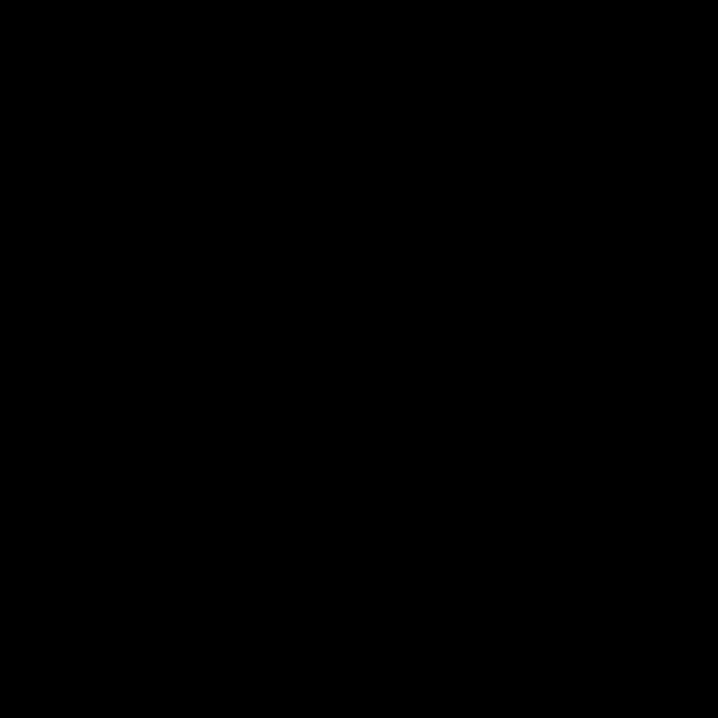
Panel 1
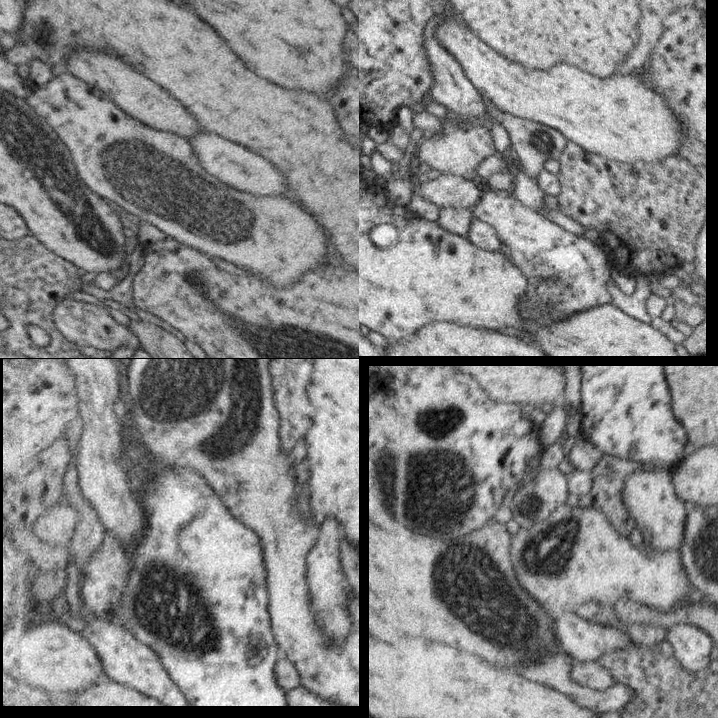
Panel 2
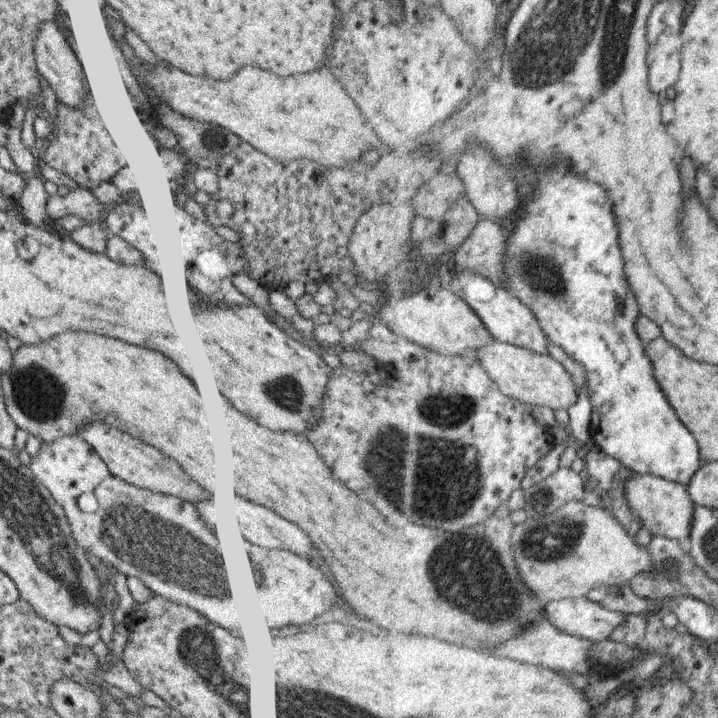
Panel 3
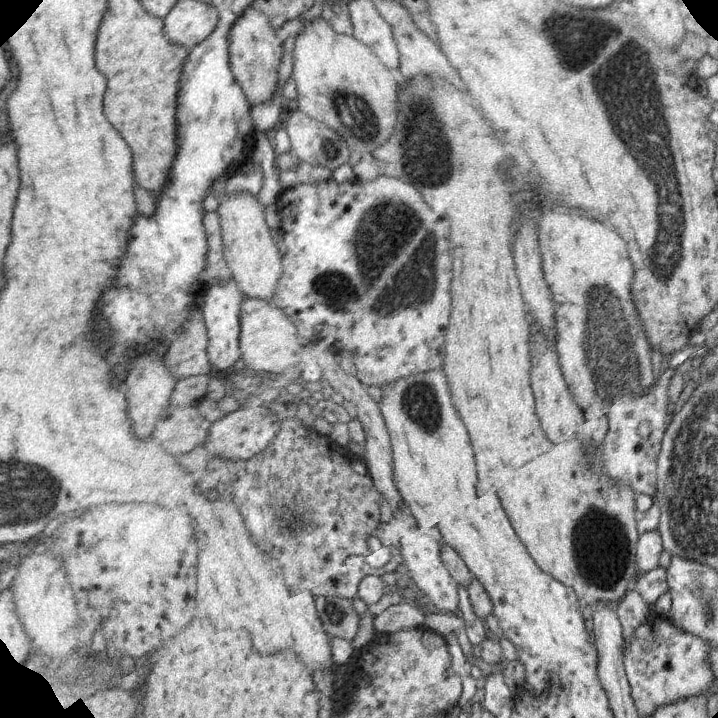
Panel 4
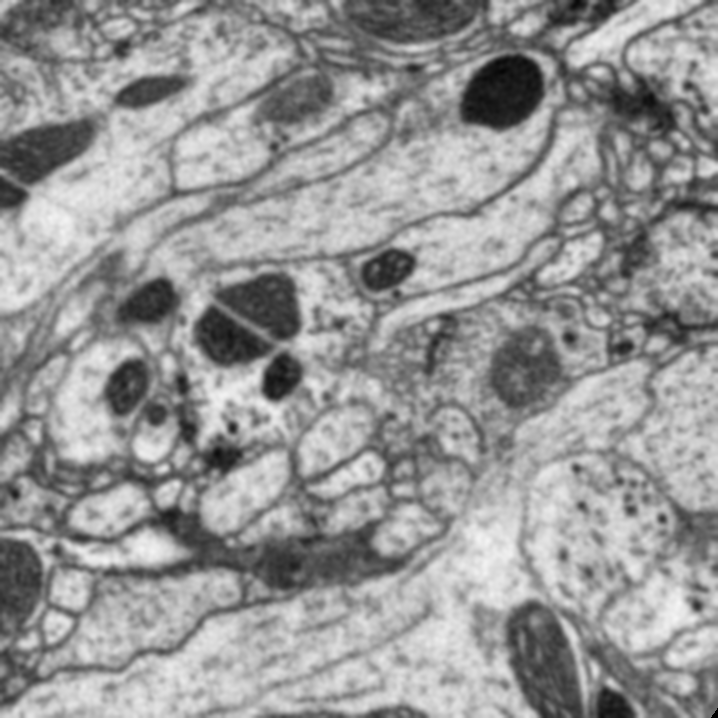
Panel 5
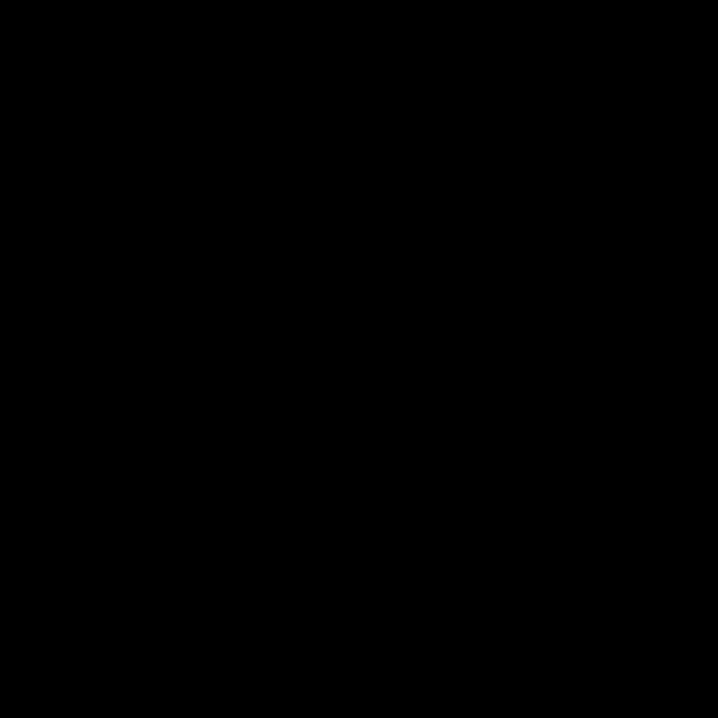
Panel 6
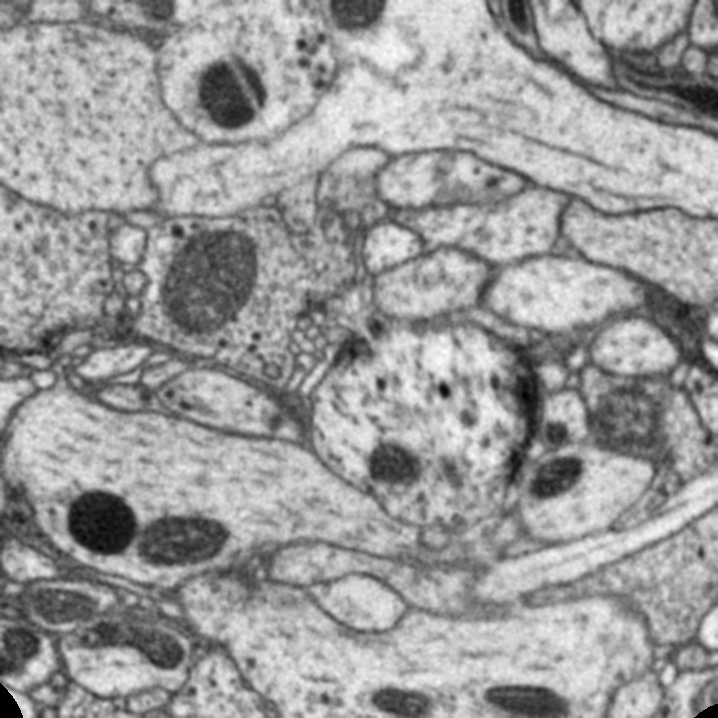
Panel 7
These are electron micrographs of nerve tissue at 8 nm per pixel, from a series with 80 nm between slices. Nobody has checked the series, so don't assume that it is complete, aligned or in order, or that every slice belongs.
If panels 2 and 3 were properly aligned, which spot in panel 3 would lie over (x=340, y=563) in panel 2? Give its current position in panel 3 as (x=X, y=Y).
(x=702, y=216)

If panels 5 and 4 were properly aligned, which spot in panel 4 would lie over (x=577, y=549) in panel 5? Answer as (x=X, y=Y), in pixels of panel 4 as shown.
(x=109, y=552)

